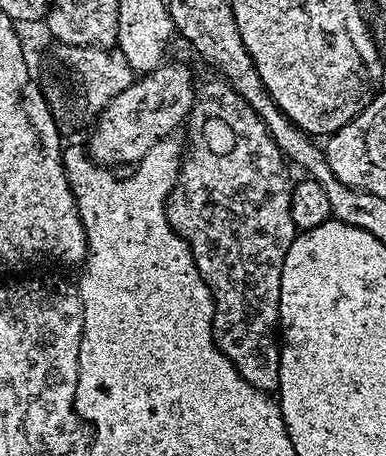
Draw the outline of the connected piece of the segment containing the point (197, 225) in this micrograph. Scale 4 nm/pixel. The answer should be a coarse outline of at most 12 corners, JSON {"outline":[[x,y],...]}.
{"outline":[[234,89],[196,98],[167,220],[221,353],[278,392],[288,160]]}

